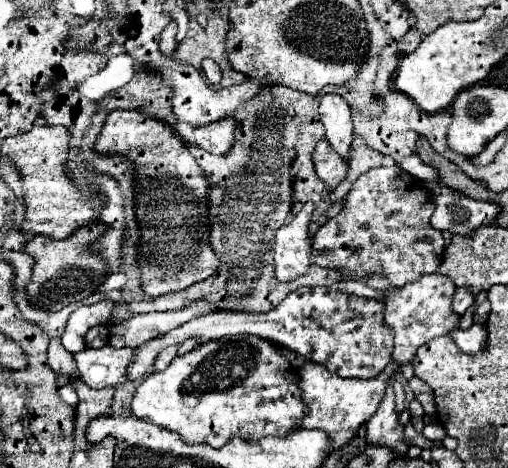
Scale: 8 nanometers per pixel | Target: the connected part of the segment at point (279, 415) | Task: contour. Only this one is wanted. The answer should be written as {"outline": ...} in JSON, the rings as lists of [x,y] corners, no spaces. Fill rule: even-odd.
{"outline":[[[237,334],[237,336],[227,336],[227,338],[219,338],[219,340],[209,340],[205,344],[199,344],[195,350],[183,354],[183,356],[177,356],[163,372],[155,372],[151,374],[135,392],[133,396],[133,402],[131,402],[131,410],[133,410],[133,416],[135,418],[149,418],[151,422],[155,422],[157,426],[163,426],[167,430],[175,430],[177,434],[183,436],[185,442],[205,442],[205,444],[211,444],[215,448],[223,446],[227,440],[231,438],[243,438],[243,440],[255,440],[255,438],[263,438],[263,436],[283,436],[283,434],[289,434],[291,430],[299,428],[299,422],[303,416],[307,416],[307,404],[303,402],[303,396],[299,394],[299,382],[295,380],[293,382],[293,366],[289,362],[289,358],[281,352],[281,348],[273,342],[267,342],[259,336],[253,336],[253,334]]]}

